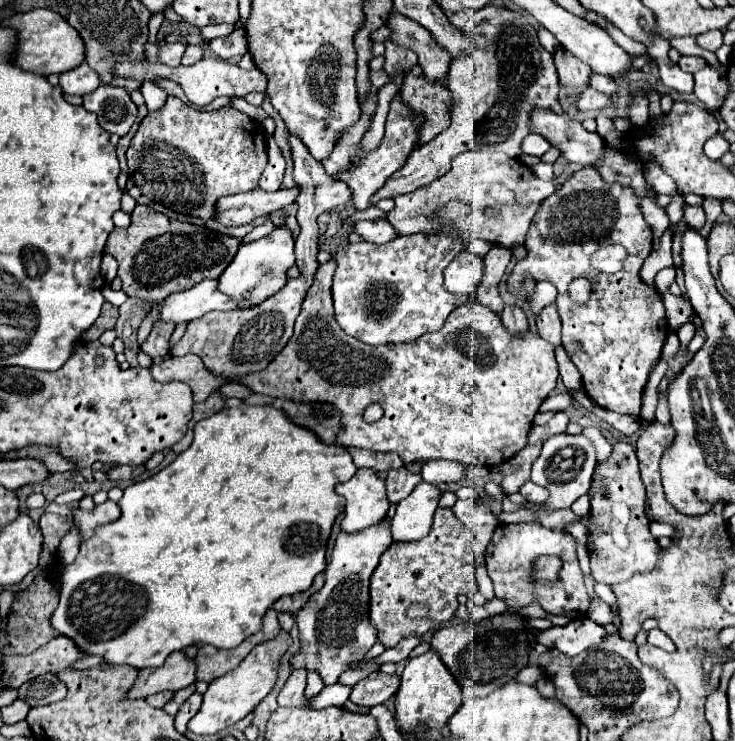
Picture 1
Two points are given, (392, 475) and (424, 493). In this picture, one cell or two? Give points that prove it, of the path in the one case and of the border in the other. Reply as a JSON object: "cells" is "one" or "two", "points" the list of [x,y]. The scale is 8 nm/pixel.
{"cells":"two","points":[[397,504],[407,498],[424,481]]}

